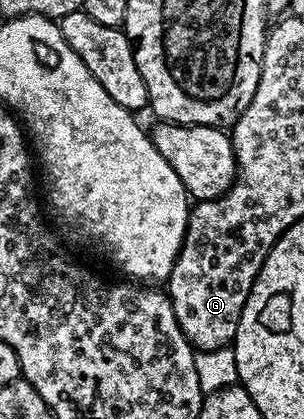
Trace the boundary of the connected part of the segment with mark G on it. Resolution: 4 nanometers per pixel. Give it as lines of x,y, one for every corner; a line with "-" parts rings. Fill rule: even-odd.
228,192
218,199
197,201
188,214
188,226
178,259
166,282
166,292
172,301
174,315
181,331
197,350
223,349
236,340
238,323
246,307
254,279
277,239
281,229
256,229
256,217
228,217

